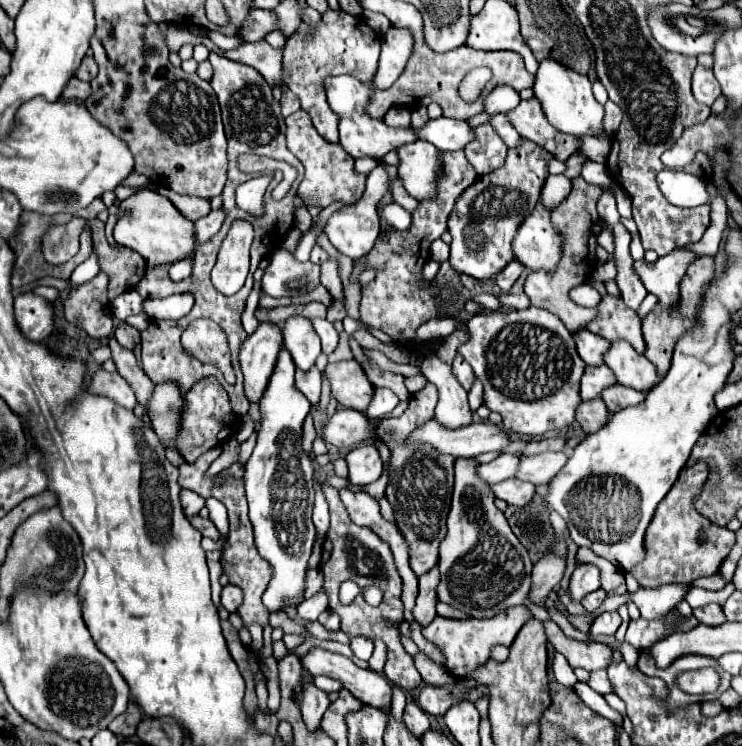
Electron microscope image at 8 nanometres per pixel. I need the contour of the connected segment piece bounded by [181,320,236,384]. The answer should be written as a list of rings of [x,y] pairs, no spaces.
[[[193,320],[181,336],[185,352],[201,362],[213,362],[223,370],[229,384],[235,384],[236,376],[229,360],[229,346],[225,332],[213,320]]]

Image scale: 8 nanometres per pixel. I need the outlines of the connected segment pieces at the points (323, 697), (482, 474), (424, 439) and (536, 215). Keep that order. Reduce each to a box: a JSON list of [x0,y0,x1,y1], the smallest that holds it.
[[303,674,331,730],[477,454,519,484],[407,418,509,458],[513,206,561,270]]

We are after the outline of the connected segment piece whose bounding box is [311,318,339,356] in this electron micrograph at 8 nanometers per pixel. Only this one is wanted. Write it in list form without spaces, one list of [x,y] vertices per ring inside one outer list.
[[[311,318],[311,324],[315,328],[315,332],[319,334],[321,338],[321,348],[323,348],[323,354],[331,354],[335,352],[337,344],[339,344],[339,334],[337,330],[333,328],[333,324],[329,320],[323,320],[323,318]]]

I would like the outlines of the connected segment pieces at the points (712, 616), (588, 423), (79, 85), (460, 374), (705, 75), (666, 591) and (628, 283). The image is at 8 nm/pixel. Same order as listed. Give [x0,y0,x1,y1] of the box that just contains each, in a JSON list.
[[693,604,725,626],[577,398,609,432],[63,78,91,102],[455,354,475,390],[693,66,721,106],[599,584,691,620],[605,224,647,310]]

